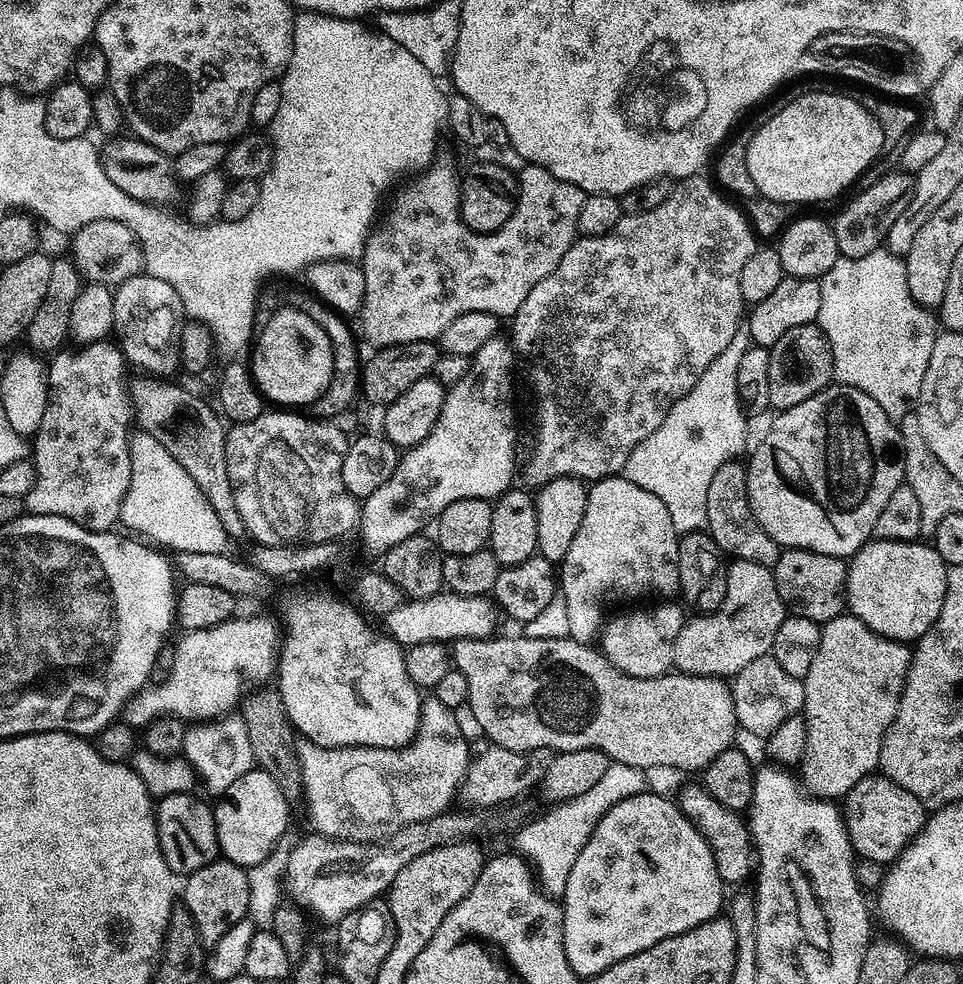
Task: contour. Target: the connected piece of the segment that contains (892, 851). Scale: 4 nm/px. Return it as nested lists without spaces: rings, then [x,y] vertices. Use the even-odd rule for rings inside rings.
[[[873,774],[858,781],[848,791],[848,795],[843,797],[842,815],[844,826],[848,831],[848,837],[852,843],[853,853],[861,860],[873,860],[874,862],[887,866],[893,860],[899,858],[900,851],[923,828],[926,819],[926,805],[918,798],[914,798],[914,794],[910,794],[910,790],[902,790],[902,786],[895,784],[889,776]]]

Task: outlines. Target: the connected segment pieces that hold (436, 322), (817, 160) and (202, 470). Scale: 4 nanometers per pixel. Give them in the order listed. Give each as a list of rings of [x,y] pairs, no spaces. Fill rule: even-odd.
[[[433,162],[417,176],[420,177],[410,181],[405,188],[398,189],[399,187],[397,187],[395,189],[397,192],[396,197],[392,200],[392,205],[385,212],[383,209],[378,223],[369,231],[368,238],[364,242],[362,267],[366,278],[366,294],[358,313],[358,319],[360,319],[360,328],[364,331],[365,338],[373,344],[371,347],[376,350],[419,340],[435,341],[442,334],[442,330],[446,330],[446,326],[450,326],[450,322],[454,322],[454,318],[458,318],[461,314],[485,312],[497,318],[515,316],[518,306],[522,306],[522,302],[526,302],[526,294],[530,294],[530,290],[534,290],[534,286],[538,286],[538,282],[542,282],[542,278],[546,278],[546,274],[550,274],[550,270],[554,270],[554,266],[558,266],[558,262],[562,262],[562,254],[566,254],[566,250],[570,250],[572,243],[578,239],[576,227],[578,226],[578,214],[582,211],[585,192],[570,182],[562,182],[562,178],[554,178],[554,174],[550,174],[550,170],[537,164],[525,163],[518,176],[518,195],[514,214],[502,227],[493,232],[475,232],[470,226],[466,226],[466,222],[460,216],[461,177],[458,172],[456,176],[455,170],[450,165]]]
[[[804,92],[784,104],[753,136],[747,137],[746,166],[754,178],[757,193],[763,199],[799,206],[828,200],[848,188],[886,148],[884,135],[871,111],[852,96],[840,92]]]
[[[138,374],[131,377],[128,395],[132,398],[132,410],[139,431],[148,432],[194,478],[194,482],[218,514],[218,520],[230,538],[236,538],[244,532],[244,516],[236,509],[237,493],[232,491],[228,459],[226,458],[226,424],[200,396],[195,396],[188,388],[180,384],[171,384],[168,378],[153,374]]]

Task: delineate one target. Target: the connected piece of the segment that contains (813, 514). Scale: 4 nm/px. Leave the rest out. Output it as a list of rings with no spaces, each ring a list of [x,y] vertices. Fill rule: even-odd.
[[[833,383],[827,388],[823,388],[814,398],[806,398],[806,402],[798,402],[798,406],[790,406],[775,413],[776,417],[772,420],[772,425],[768,428],[768,433],[760,440],[760,445],[752,452],[748,464],[746,460],[746,475],[748,478],[748,501],[750,510],[754,518],[774,538],[774,542],[784,548],[805,548],[818,554],[830,554],[841,558],[851,558],[856,551],[863,548],[874,536],[874,522],[878,522],[878,514],[882,514],[882,509],[886,507],[886,501],[890,499],[890,494],[898,490],[898,486],[905,483],[904,479],[904,454],[902,451],[902,441],[900,429],[897,421],[891,420],[870,398],[870,394],[862,394],[862,390],[854,390],[845,384]]]

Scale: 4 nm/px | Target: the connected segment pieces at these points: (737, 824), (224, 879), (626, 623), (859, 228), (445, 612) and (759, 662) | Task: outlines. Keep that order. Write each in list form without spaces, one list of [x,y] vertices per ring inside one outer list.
[[[700,782],[686,785],[681,790],[680,796],[678,795],[678,803],[682,814],[686,814],[686,818],[700,831],[702,838],[710,846],[716,869],[725,885],[732,886],[740,883],[747,875],[749,877],[754,864],[754,845],[745,817],[722,806],[722,802],[711,796]]]
[[[218,858],[202,866],[202,870],[194,870],[183,881],[182,903],[194,918],[194,926],[198,930],[200,941],[205,946],[216,944],[218,938],[222,938],[222,934],[230,930],[230,926],[247,917],[250,906],[248,873],[239,864]]]
[[[660,602],[657,608],[640,608],[637,612],[624,612],[613,620],[611,617],[603,625],[598,638],[605,658],[618,670],[634,678],[665,675],[673,667],[674,642],[686,619],[685,609],[679,603],[672,603],[676,602]]]
[[[903,170],[888,172],[880,176],[869,188],[864,188],[840,213],[831,221],[832,233],[838,242],[841,256],[862,258],[875,252],[888,239],[890,226],[898,222],[898,214],[906,210],[912,201],[912,191],[916,185],[913,173]]]
[[[441,590],[424,600],[409,599],[402,602],[383,617],[383,627],[387,635],[405,649],[418,646],[422,642],[451,642],[466,638],[482,640],[497,631],[496,612],[498,616],[497,605],[488,596],[459,596],[457,592]]]
[[[771,654],[762,658],[754,658],[754,662],[742,666],[736,675],[731,677],[730,687],[734,698],[734,714],[736,723],[752,736],[766,738],[786,722],[786,718],[794,718],[804,711],[804,681],[794,674],[786,674],[782,666],[778,666]]]

